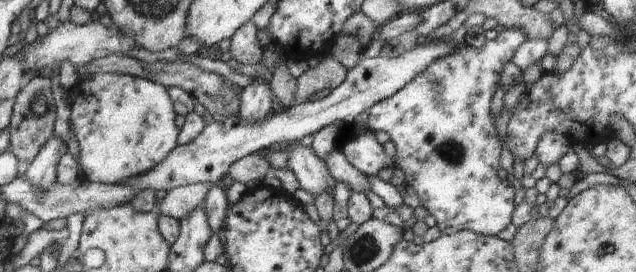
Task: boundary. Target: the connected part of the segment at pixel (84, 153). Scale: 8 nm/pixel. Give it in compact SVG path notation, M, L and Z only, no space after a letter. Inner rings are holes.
M119 73L85 75L68 91L68 103L72 132L79 146L78 165L89 182L127 183L130 178L153 170L178 145L180 129L175 125L177 114L173 102L167 88L151 80Z

